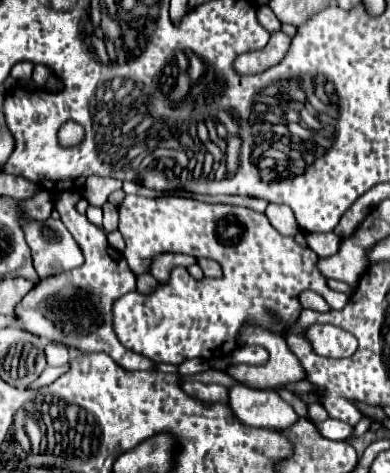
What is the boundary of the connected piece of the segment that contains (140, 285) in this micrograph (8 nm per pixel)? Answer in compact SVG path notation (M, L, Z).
M145 273L145 275L137 275L137 291L141 291L141 293L149 293L149 291L153 291L155 285L157 285L157 281L155 281L153 275L149 275L149 273Z

